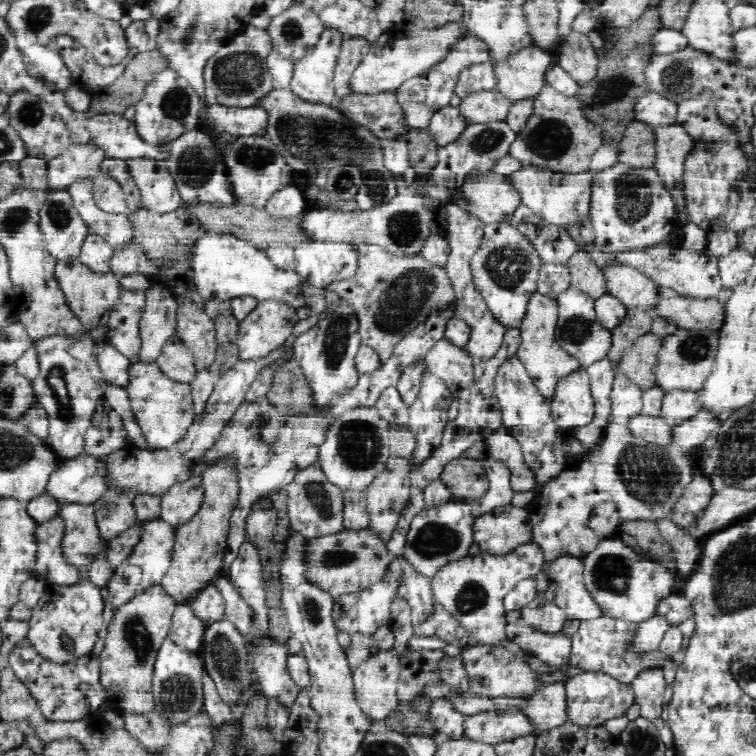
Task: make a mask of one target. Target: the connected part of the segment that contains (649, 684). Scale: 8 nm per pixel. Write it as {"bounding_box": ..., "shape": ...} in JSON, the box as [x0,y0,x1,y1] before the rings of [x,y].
{"bounding_box":[630,665,673,748],"shape":[[[652,665],[644,667],[631,680],[630,687],[638,698],[640,714],[658,727],[660,738],[667,748],[673,748],[673,734],[662,720],[661,712],[664,705],[664,693],[666,678],[664,678],[664,666]]]}

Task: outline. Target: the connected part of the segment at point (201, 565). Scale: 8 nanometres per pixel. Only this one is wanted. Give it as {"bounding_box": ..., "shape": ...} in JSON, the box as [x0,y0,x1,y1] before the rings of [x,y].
{"bounding_box":[161,453,240,604],"shape":[[[234,453],[216,457],[204,467],[200,477],[202,506],[186,524],[177,527],[171,568],[161,581],[179,604],[187,604],[192,594],[208,586],[210,579],[224,569],[232,512],[240,496],[240,467]]]}

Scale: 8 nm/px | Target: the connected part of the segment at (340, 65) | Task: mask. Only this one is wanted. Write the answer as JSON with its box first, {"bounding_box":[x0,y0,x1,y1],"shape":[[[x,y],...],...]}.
{"bounding_box":[333,38,371,99],"shape":[[[346,38],[340,43],[333,66],[333,84],[337,89],[338,99],[349,94],[348,90],[346,90],[346,82],[351,72],[368,54],[370,47],[371,45],[361,38]]]}

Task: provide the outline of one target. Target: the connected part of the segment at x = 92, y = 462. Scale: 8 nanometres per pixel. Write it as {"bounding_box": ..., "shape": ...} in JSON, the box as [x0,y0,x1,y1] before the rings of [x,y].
{"bounding_box":[44,454,105,505],"shape":[[[80,454],[73,459],[66,459],[66,462],[49,476],[44,493],[51,496],[60,505],[91,505],[105,492],[102,458],[92,458],[91,456]]]}

